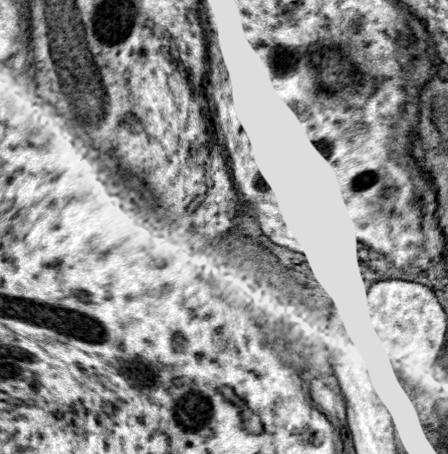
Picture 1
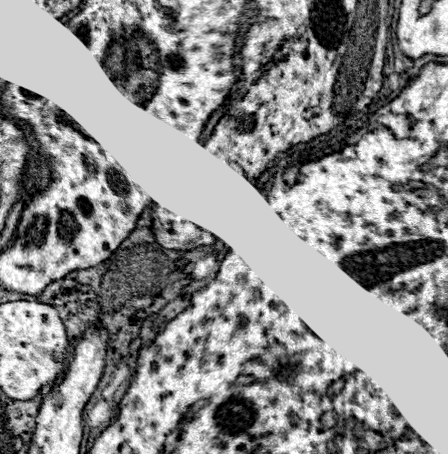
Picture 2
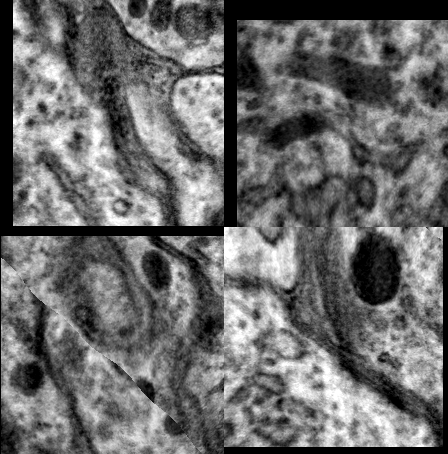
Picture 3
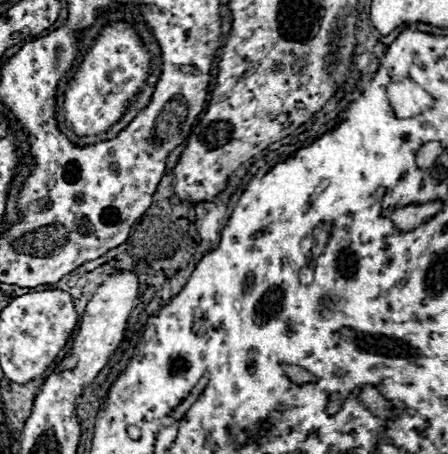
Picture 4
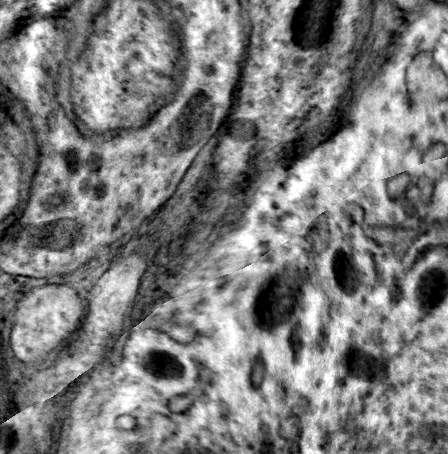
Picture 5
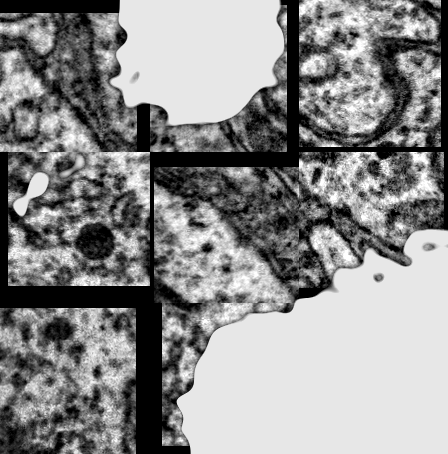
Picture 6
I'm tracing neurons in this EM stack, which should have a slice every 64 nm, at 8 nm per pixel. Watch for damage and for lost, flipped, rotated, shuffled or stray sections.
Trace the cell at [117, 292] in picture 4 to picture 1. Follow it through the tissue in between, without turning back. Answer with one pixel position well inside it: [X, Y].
[370, 426]

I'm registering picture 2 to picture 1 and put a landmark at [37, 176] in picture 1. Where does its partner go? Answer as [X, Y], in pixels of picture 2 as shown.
[395, 163]

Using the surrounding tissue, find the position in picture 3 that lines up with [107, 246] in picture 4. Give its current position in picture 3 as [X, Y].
[142, 36]

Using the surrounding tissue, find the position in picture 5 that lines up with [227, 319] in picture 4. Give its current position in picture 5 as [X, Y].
[219, 325]

